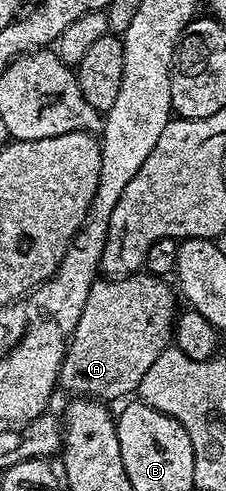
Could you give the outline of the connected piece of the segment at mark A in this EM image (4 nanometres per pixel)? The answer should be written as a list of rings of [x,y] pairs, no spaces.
[[[136,272],[125,278],[107,276],[93,284],[61,364],[58,385],[64,386],[68,395],[111,404],[114,398],[126,399],[138,391],[153,360],[172,341],[177,321],[176,291],[163,282],[154,274]]]

